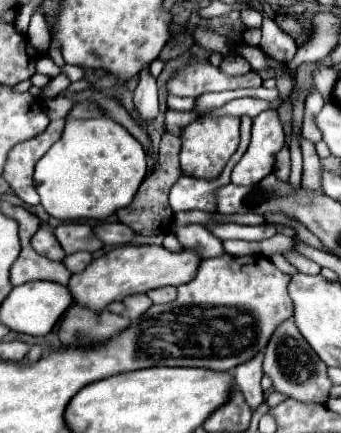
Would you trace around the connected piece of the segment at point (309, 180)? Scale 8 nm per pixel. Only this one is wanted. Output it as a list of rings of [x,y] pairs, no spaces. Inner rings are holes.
[[[300,137],[300,145],[302,145],[302,153],[304,153],[304,175],[302,175],[302,183],[308,189],[314,191],[322,191],[320,187],[320,157],[316,155],[314,143],[306,141],[304,137]]]

